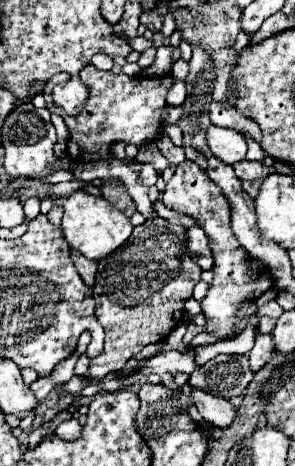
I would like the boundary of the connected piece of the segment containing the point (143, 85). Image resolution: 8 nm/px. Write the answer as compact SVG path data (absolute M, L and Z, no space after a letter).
M87 64L79 76L91 90L89 102L85 104L85 110L79 116L69 118L67 114L63 114L59 110L59 106L53 106L51 99L53 86L59 82L70 80L71 77L68 73L64 72L53 76L46 83L43 92L49 112L59 114L69 128L71 136L67 142L67 152L73 160L79 160L79 162L111 160L113 158L111 146L119 140L123 140L125 144L143 146L143 144L149 144L157 138L157 134L161 132L161 126L163 126L161 112L167 106L165 96L169 92L171 84L175 82L173 76L127 76L123 72L113 74L113 72L103 72L103 70L95 68L93 64Z

